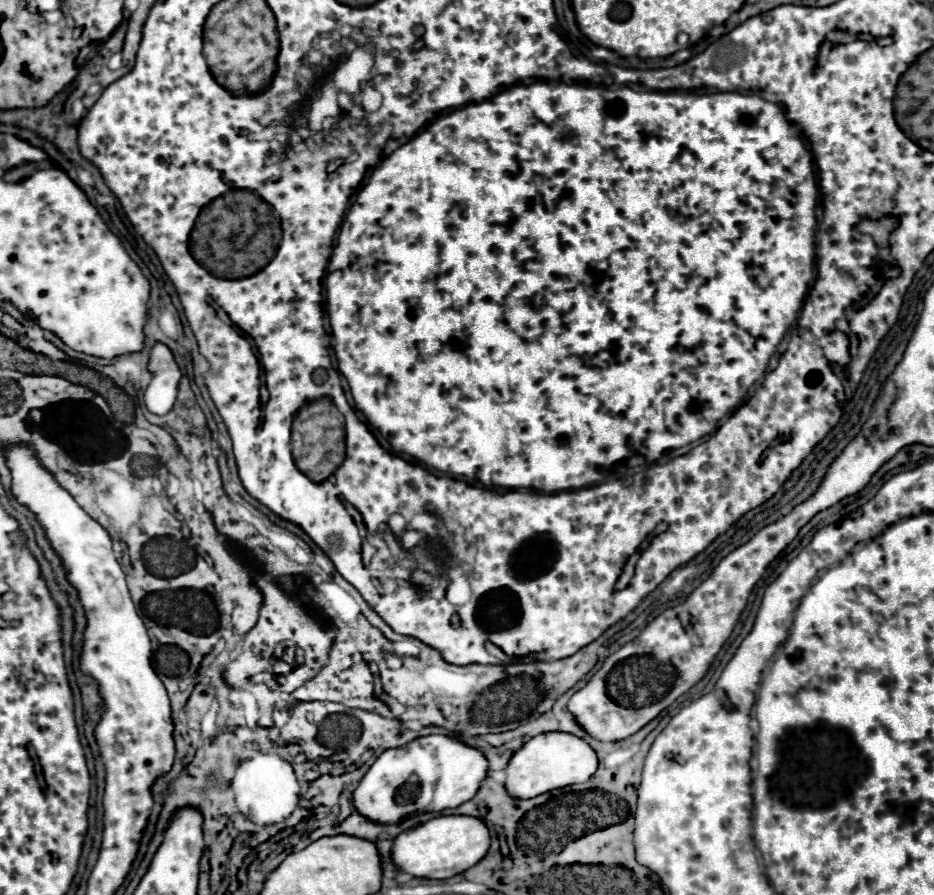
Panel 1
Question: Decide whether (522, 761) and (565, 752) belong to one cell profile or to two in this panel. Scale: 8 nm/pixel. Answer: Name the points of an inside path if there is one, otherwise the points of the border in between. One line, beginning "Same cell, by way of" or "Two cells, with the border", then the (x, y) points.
Same cell, by way of (543, 757)

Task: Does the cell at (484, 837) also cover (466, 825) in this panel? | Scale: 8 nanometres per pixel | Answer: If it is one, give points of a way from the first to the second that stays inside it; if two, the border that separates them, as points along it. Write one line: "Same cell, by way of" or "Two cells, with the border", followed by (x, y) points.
Same cell, by way of (476, 828)

